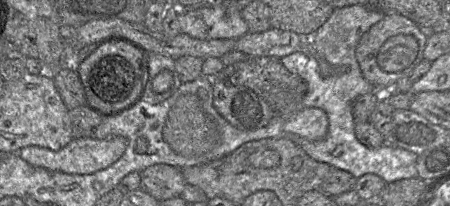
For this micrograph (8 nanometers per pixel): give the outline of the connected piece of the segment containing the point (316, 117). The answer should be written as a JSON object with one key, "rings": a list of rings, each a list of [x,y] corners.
{"rings":[[[309,107],[286,119],[284,132],[311,141],[321,140],[328,131],[327,114],[319,108]]]}

